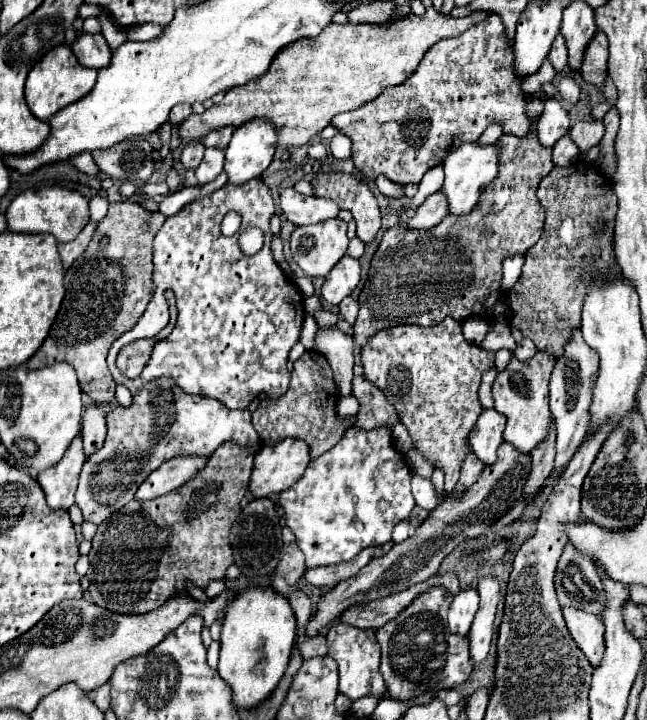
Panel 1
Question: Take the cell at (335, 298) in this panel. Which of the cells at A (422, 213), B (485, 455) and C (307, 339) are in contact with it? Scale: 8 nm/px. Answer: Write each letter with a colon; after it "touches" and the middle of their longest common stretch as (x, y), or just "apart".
A: apart
B: apart
C: apart

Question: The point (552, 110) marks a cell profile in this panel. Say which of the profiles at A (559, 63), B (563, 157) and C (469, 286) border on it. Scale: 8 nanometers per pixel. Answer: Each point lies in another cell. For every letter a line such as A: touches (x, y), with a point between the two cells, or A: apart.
A: apart
B: touches (559, 138)
C: touches (541, 143)

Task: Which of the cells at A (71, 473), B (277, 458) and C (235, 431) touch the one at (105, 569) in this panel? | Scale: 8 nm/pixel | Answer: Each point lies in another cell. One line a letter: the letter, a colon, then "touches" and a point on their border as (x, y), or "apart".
A: apart
B: touches (251, 472)
C: touches (237, 443)

